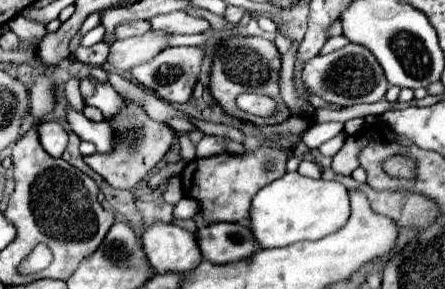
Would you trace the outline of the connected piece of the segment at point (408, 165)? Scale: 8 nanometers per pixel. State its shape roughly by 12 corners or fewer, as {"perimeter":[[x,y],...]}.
{"perimeter":[[393,156],[383,162],[385,174],[413,180],[415,160]]}

